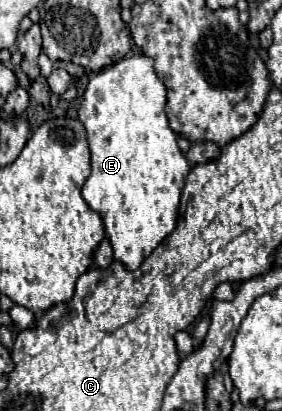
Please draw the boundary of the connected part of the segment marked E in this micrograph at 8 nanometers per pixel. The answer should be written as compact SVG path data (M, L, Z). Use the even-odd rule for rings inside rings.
M133 54L117 62L113 68L105 68L95 76L89 76L89 84L79 106L79 120L87 130L91 148L91 176L83 184L81 194L83 200L103 218L115 260L123 262L129 270L137 270L139 264L163 242L163 238L175 230L181 190L191 170L187 158L177 146L177 134L169 126L165 114L165 84L159 80L153 62L155 60L149 56Z

